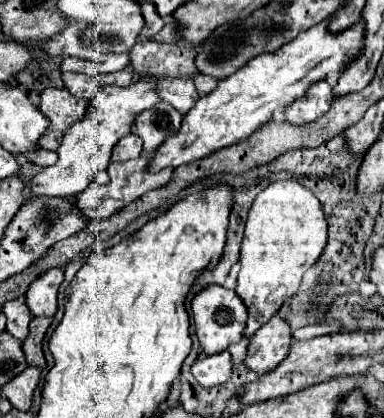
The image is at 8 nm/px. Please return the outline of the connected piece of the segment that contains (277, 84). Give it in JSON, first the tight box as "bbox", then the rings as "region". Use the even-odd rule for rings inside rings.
{"bbox":[146,22,362,174],"region":[[[362,22],[338,34],[328,32],[326,24],[316,24],[300,32],[300,36],[296,36],[292,44],[280,48],[280,52],[256,56],[256,60],[248,62],[248,68],[240,68],[240,72],[234,72],[228,76],[228,80],[220,80],[212,92],[196,100],[190,112],[184,114],[180,130],[156,148],[146,170],[154,174],[166,166],[178,168],[180,164],[196,162],[220,148],[246,140],[272,118],[278,106],[286,106],[292,100],[304,96],[304,90],[308,90],[308,86],[316,80],[324,80],[328,74],[340,74],[348,66],[348,60],[358,56],[362,48]]]}

